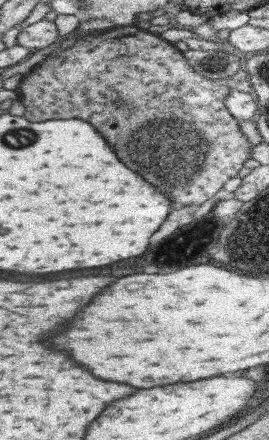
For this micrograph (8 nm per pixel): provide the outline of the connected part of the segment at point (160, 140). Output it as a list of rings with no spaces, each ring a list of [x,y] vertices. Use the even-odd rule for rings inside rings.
[[[131,24],[78,39],[59,55],[37,63],[22,77],[16,92],[25,108],[22,116],[28,121],[73,116],[93,124],[127,168],[133,168],[133,172],[149,180],[149,184],[153,182],[165,196],[173,196],[173,204],[195,208],[212,195],[219,196],[225,181],[235,177],[243,162],[250,158],[252,145],[224,105],[231,86],[229,79],[212,80],[198,75],[171,42],[147,32],[142,25]],[[117,98],[121,98],[125,106],[113,106]],[[155,122],[165,126],[165,130],[155,130]],[[157,156],[167,158],[167,162],[157,162]]]

